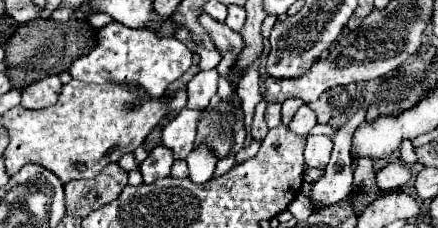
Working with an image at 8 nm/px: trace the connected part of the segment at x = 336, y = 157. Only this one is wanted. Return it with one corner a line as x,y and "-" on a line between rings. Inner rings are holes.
360,108
332,138
334,150
328,166
324,168
324,174
320,180
310,182
308,200
312,206
318,204
334,204
346,198
352,192
352,156
350,156
350,138
352,128
362,124
366,120
366,108

